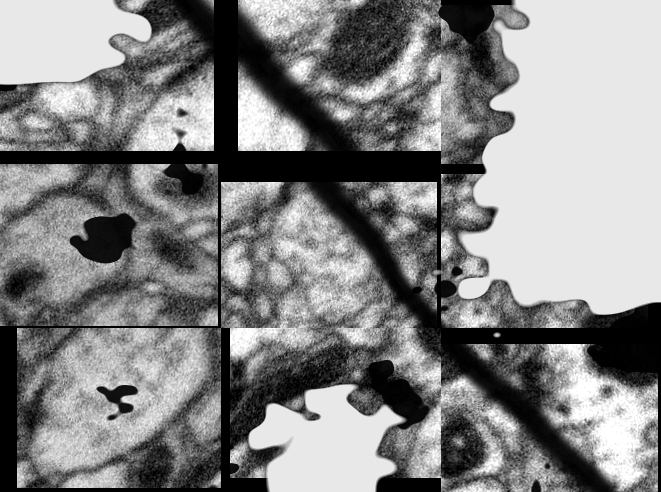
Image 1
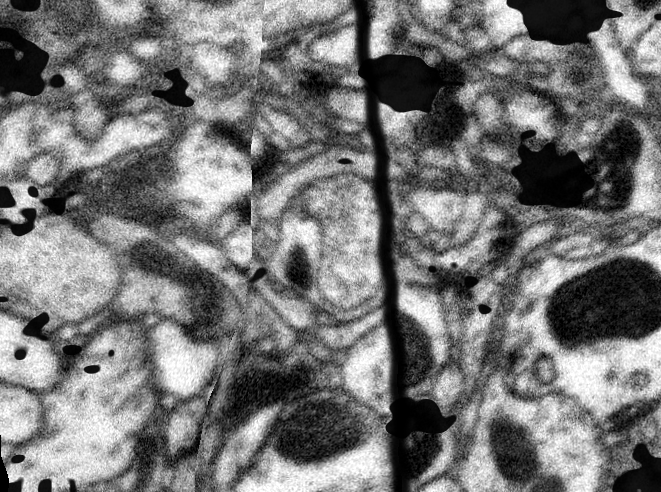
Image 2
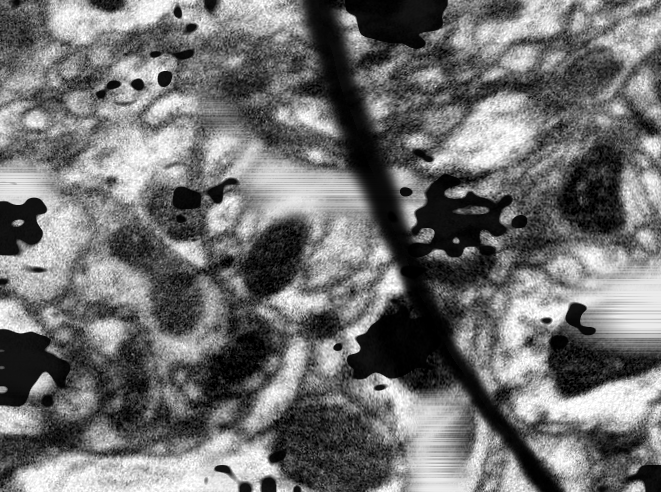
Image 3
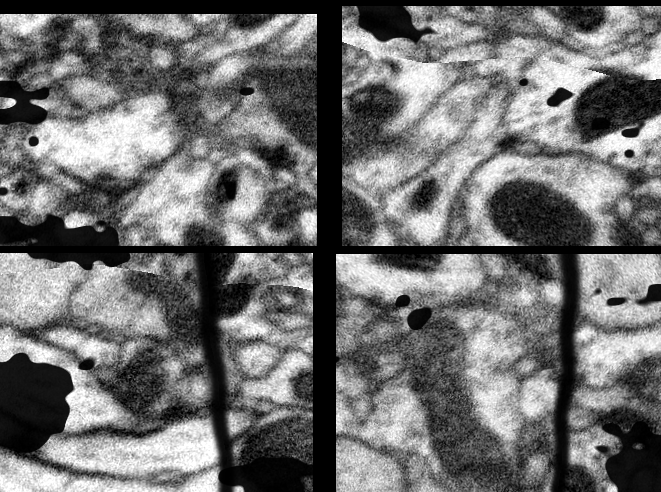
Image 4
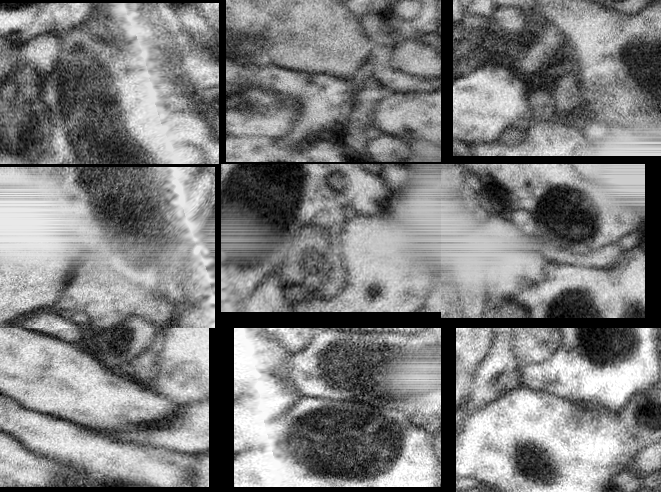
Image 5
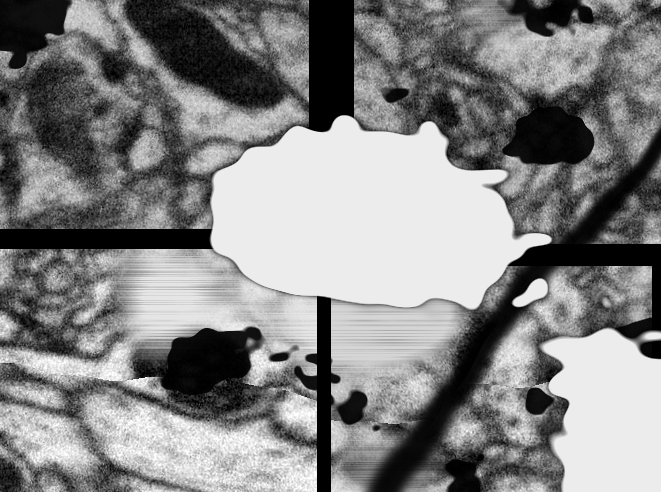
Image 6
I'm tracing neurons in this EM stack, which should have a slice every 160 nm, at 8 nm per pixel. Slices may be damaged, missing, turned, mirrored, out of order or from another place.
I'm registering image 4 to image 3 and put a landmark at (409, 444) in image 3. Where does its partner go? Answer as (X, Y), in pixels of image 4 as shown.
(372, 195)

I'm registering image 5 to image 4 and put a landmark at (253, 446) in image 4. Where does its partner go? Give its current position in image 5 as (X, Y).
(281, 426)

